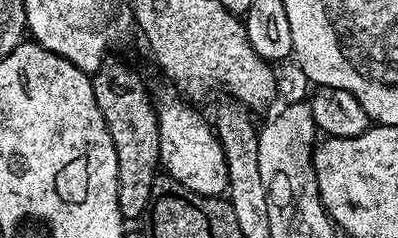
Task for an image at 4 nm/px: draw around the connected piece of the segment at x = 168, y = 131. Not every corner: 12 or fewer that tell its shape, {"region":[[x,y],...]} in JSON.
{"region":[[182,98],[157,107],[159,162],[193,193],[228,190],[212,124]]}

